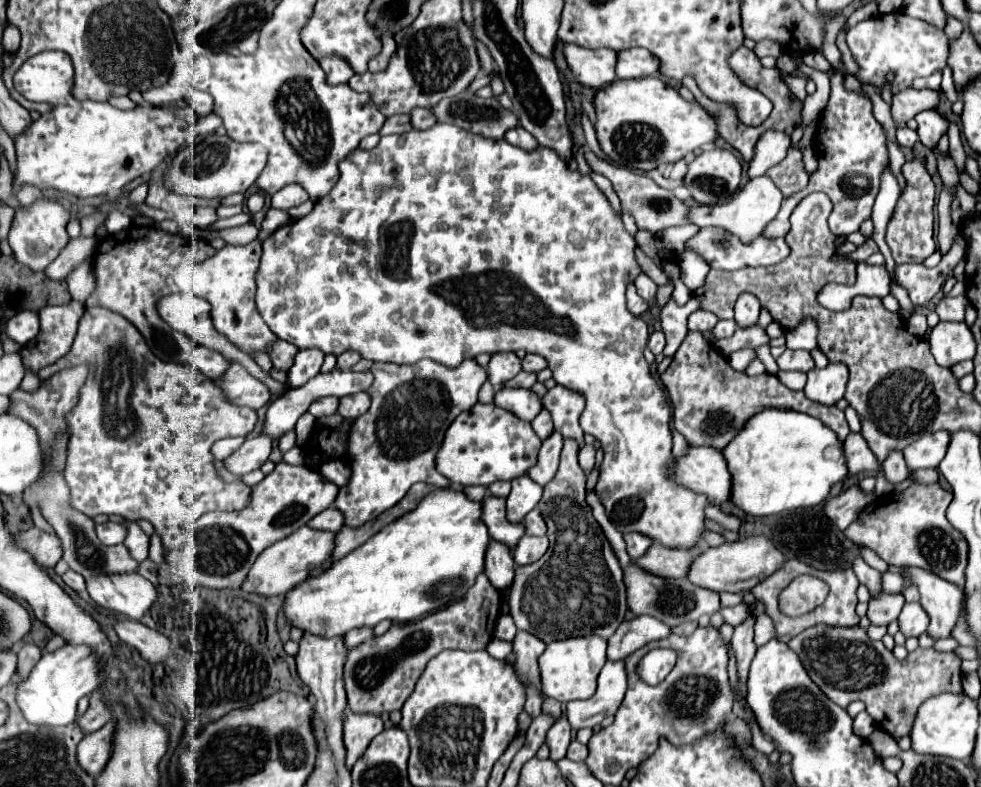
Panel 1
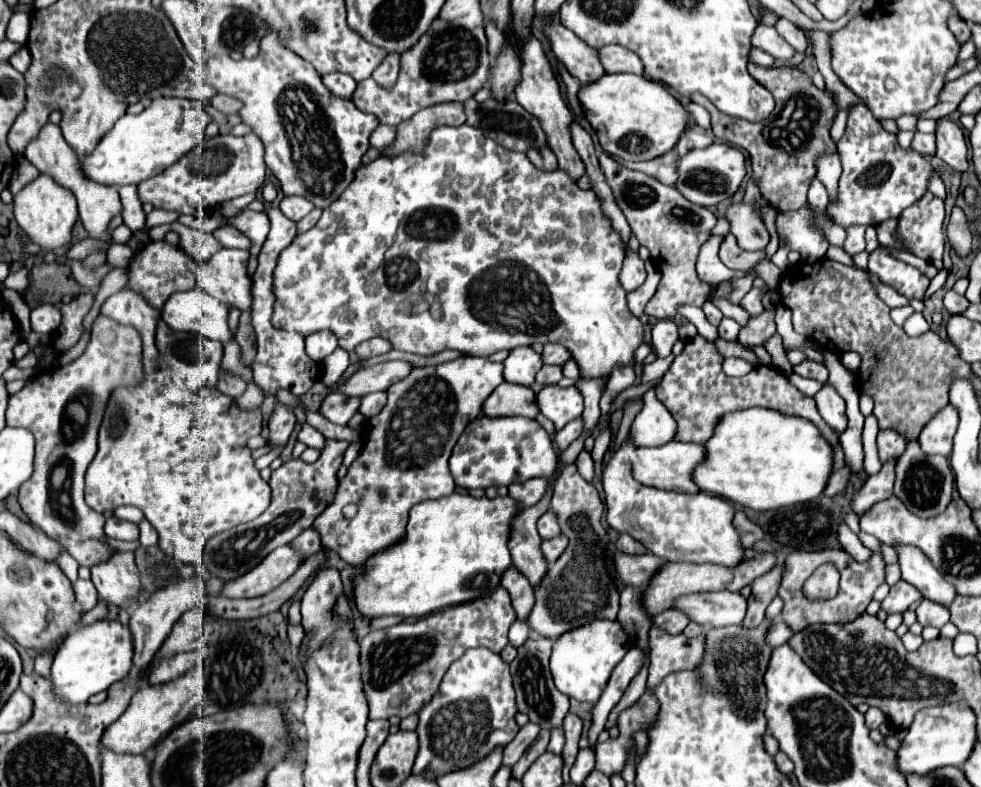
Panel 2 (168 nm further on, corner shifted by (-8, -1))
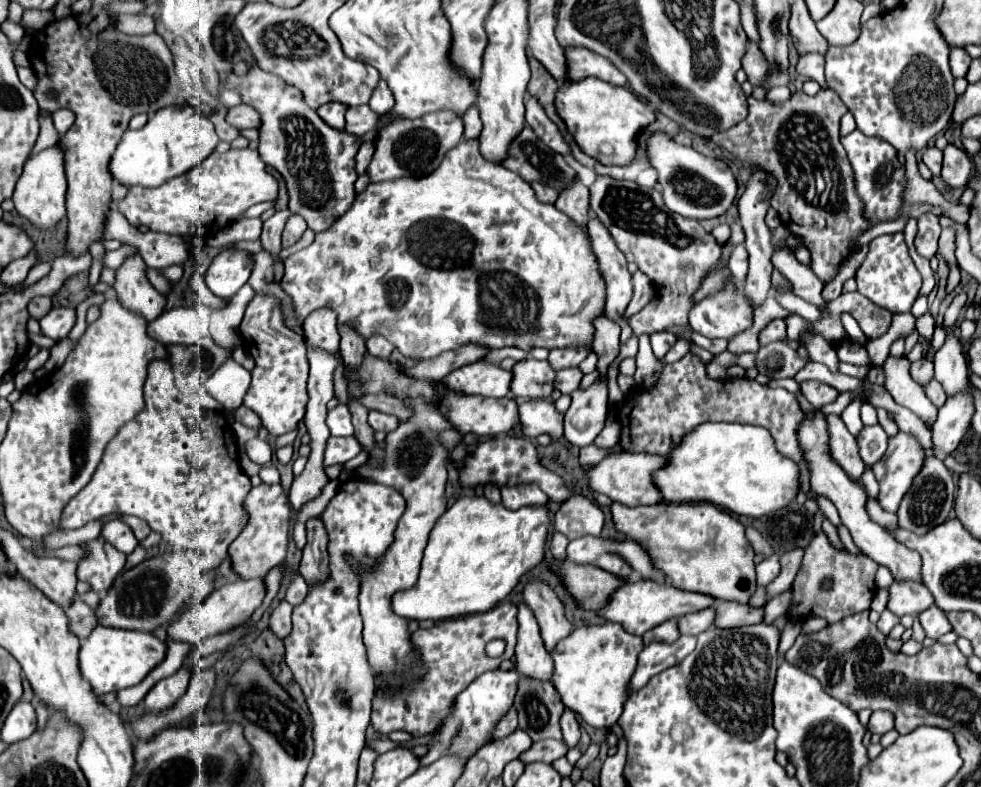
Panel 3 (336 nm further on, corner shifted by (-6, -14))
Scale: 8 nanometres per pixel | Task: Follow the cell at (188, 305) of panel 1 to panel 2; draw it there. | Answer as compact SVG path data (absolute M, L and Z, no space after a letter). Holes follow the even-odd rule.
M201 289L173 293L161 309L161 319L173 331L195 331L221 343L231 339L227 307Z

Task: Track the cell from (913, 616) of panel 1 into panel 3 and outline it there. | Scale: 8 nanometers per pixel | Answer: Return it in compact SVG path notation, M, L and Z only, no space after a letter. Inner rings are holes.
M931 606L923 614L919 614L919 622L921 622L925 634L933 640L939 640L943 634L947 634L951 630L951 624L949 624L945 612L939 612L939 608L935 608L935 606Z

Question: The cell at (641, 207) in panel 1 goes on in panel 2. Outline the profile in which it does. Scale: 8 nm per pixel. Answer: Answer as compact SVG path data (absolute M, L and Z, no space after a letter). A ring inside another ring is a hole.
M607 153L599 155L599 163L617 199L617 205L621 207L625 219L633 229L633 235L637 237L639 245L645 245L649 249L651 261L663 275L657 293L645 307L645 315L655 319L671 319L677 315L677 309L681 305L701 307L709 299L711 287L699 279L695 263L701 245L711 237L717 217L709 209L689 203L675 187L663 185L655 177L645 175L641 171L631 171L619 165Z

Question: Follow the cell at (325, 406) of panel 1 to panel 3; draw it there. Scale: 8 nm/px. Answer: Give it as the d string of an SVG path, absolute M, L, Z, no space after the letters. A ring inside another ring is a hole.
M339 404L337 408L329 410L329 414L327 414L327 426L331 430L331 436L351 436L353 434L351 414L347 412L345 404Z

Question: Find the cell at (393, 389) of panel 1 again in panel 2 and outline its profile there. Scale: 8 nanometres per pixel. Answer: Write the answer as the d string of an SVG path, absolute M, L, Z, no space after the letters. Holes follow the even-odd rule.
M459 357L433 367L417 367L409 373L409 377L389 387L387 405L379 415L369 419L369 439L347 475L339 481L337 497L313 521L321 547L335 551L347 565L363 569L369 557L399 543L405 537L405 525L413 505L453 493L455 481L449 471L449 455L461 431L481 413L483 401L503 381L503 363L493 363L481 357Z

